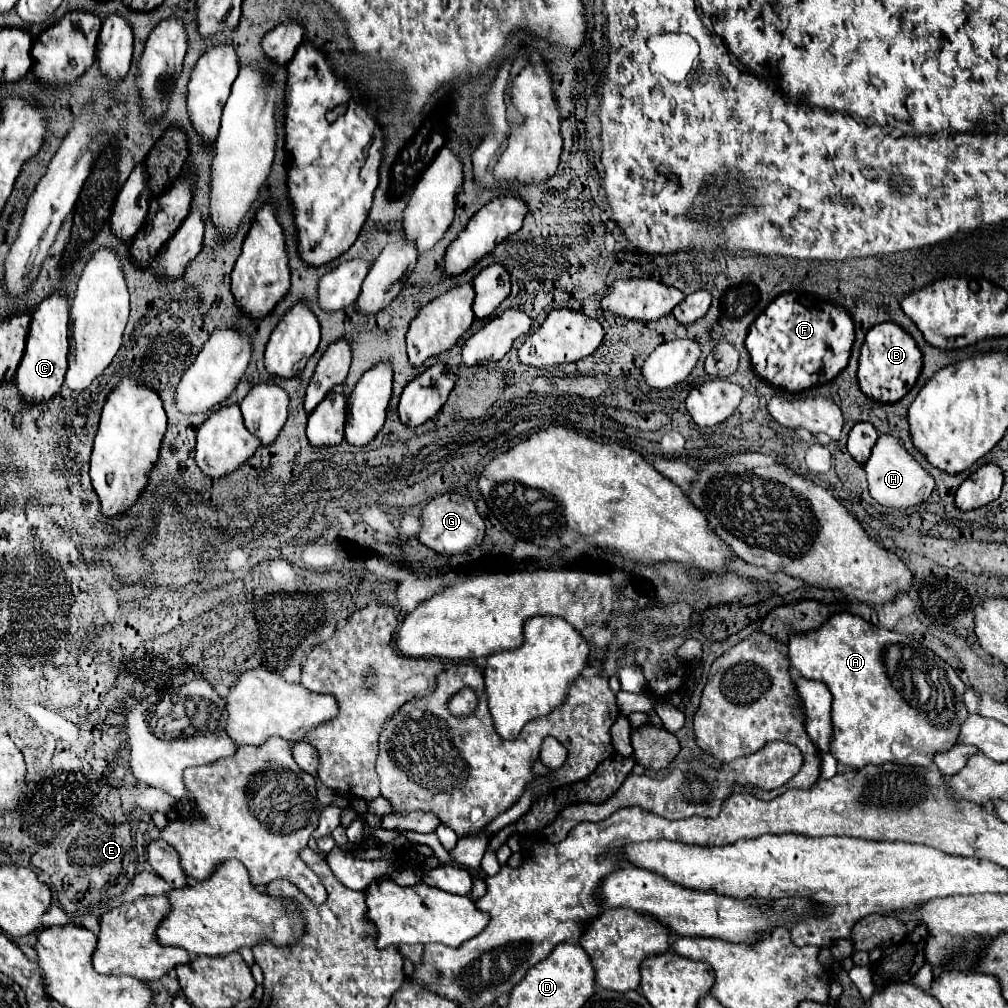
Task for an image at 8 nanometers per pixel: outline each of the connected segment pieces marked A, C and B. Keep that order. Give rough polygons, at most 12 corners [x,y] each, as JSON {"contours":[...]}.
{"contours":[[[835,613],[787,655],[833,695],[829,753],[929,767],[969,715],[951,665]],[[55,291],[33,313],[15,373],[27,401],[65,381],[69,297]],[[875,325],[861,347],[859,387],[895,403],[923,355],[899,325]]]}

